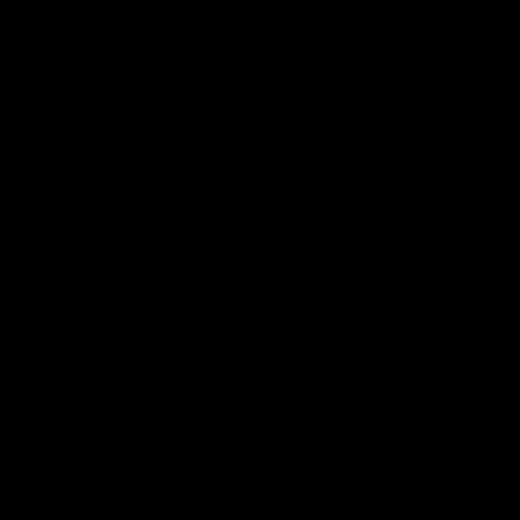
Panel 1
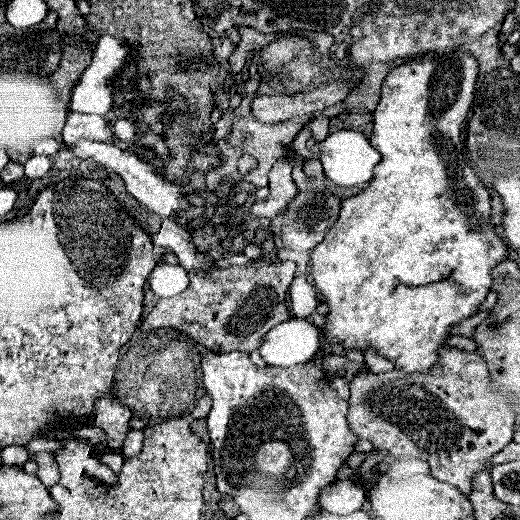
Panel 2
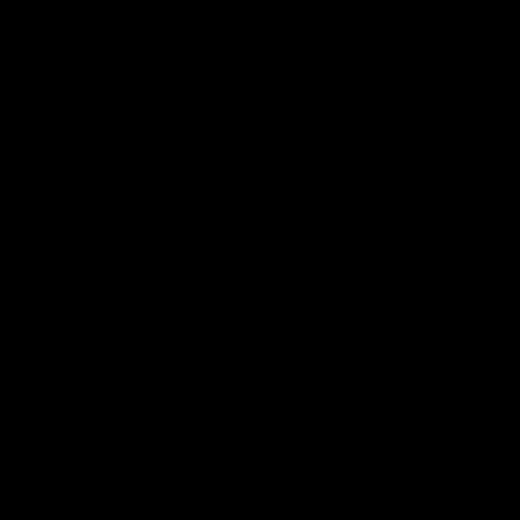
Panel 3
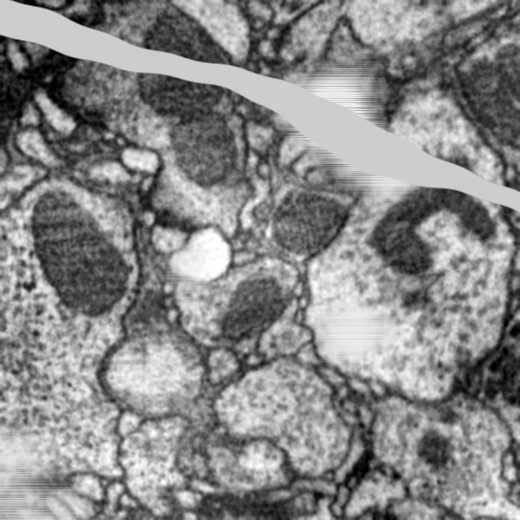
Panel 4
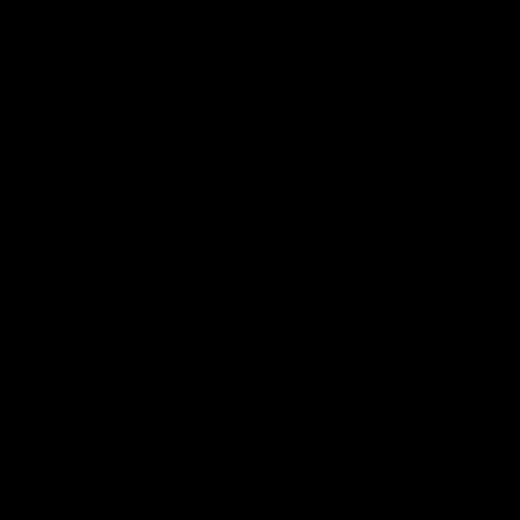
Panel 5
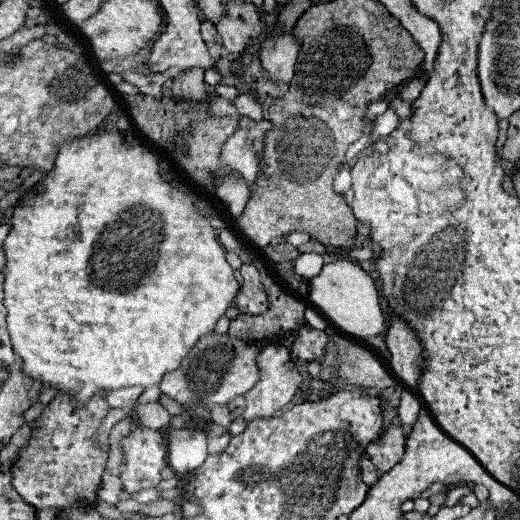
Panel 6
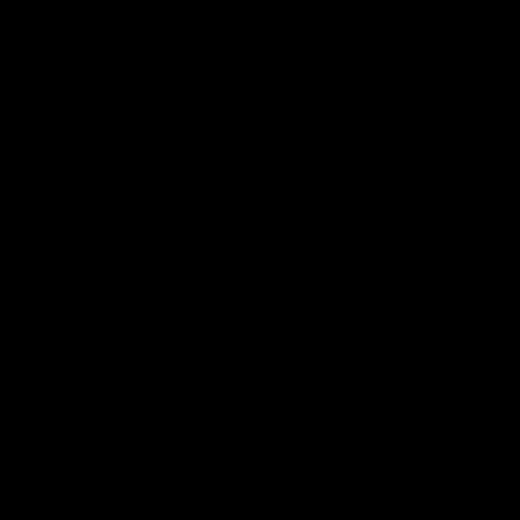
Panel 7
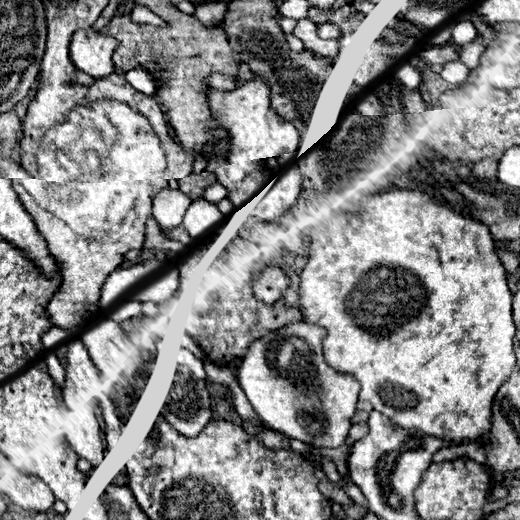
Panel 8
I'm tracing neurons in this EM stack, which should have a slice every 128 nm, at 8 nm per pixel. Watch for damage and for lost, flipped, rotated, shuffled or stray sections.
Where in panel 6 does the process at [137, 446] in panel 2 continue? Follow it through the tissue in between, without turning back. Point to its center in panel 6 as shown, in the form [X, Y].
[407, 353]

